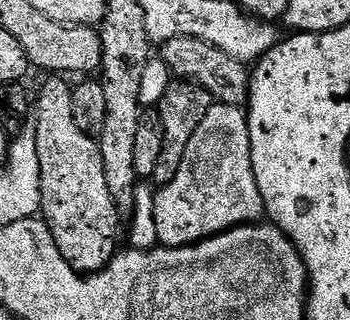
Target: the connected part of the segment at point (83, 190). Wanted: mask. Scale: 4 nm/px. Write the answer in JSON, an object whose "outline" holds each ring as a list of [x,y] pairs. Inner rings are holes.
{"outline":[[[61,76],[46,77],[41,91],[35,94],[35,122],[37,130],[32,131],[39,154],[39,176],[41,177],[41,214],[51,236],[67,264],[78,274],[98,274],[118,253],[117,222],[119,215],[117,205],[107,188],[107,176],[103,173],[103,156],[96,137],[90,136],[75,124],[75,112],[71,112],[73,92],[68,82]]]}

